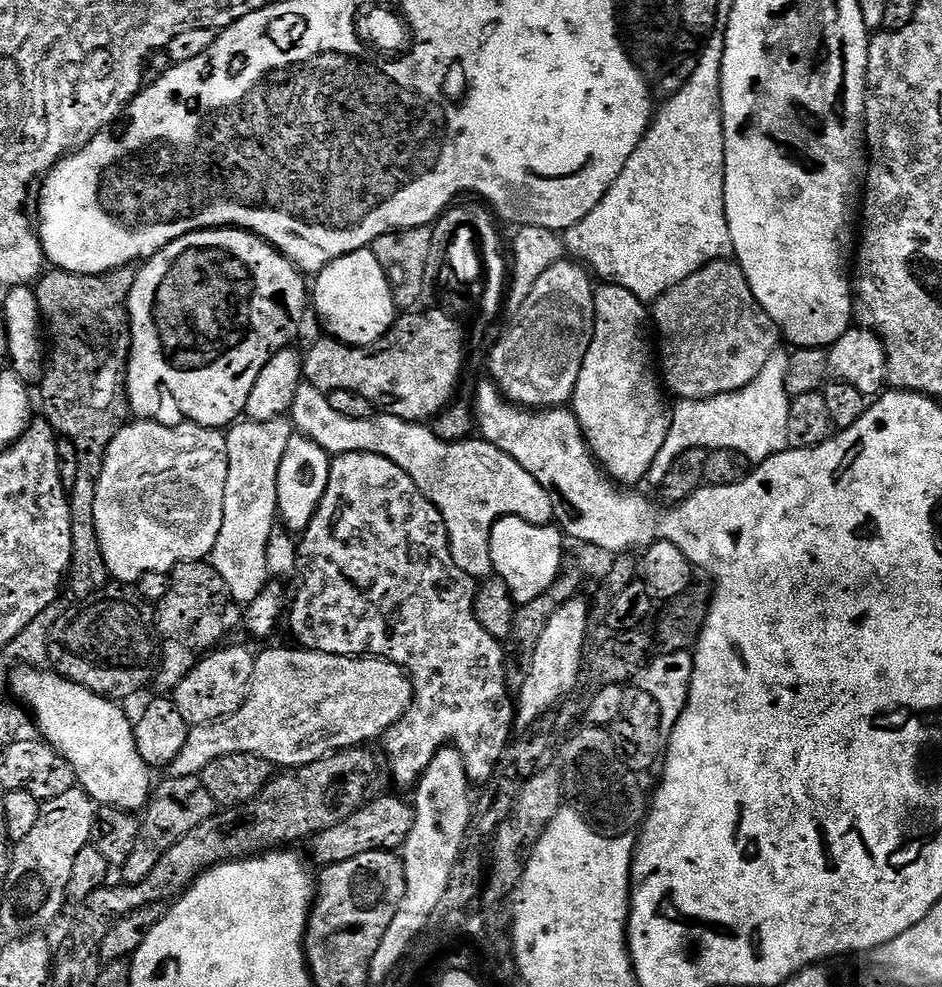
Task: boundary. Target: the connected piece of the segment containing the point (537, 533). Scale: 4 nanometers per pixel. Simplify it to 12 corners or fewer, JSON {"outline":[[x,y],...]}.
{"outline":[[504,516],[492,570],[517,605],[550,590],[566,563],[552,524]]}

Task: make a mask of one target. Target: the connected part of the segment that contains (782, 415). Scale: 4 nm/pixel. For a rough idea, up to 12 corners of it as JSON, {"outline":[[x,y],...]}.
{"outline":[[789,353],[742,390],[680,400],[652,464],[662,484],[684,451],[749,462],[787,452]]}

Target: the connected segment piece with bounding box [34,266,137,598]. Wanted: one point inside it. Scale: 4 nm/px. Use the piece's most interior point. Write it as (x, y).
(85, 388)

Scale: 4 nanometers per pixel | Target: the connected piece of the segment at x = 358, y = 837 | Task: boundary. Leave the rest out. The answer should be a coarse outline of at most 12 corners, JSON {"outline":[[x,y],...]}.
{"outline":[[385,794],[311,837],[320,866],[403,849],[413,805]]}

